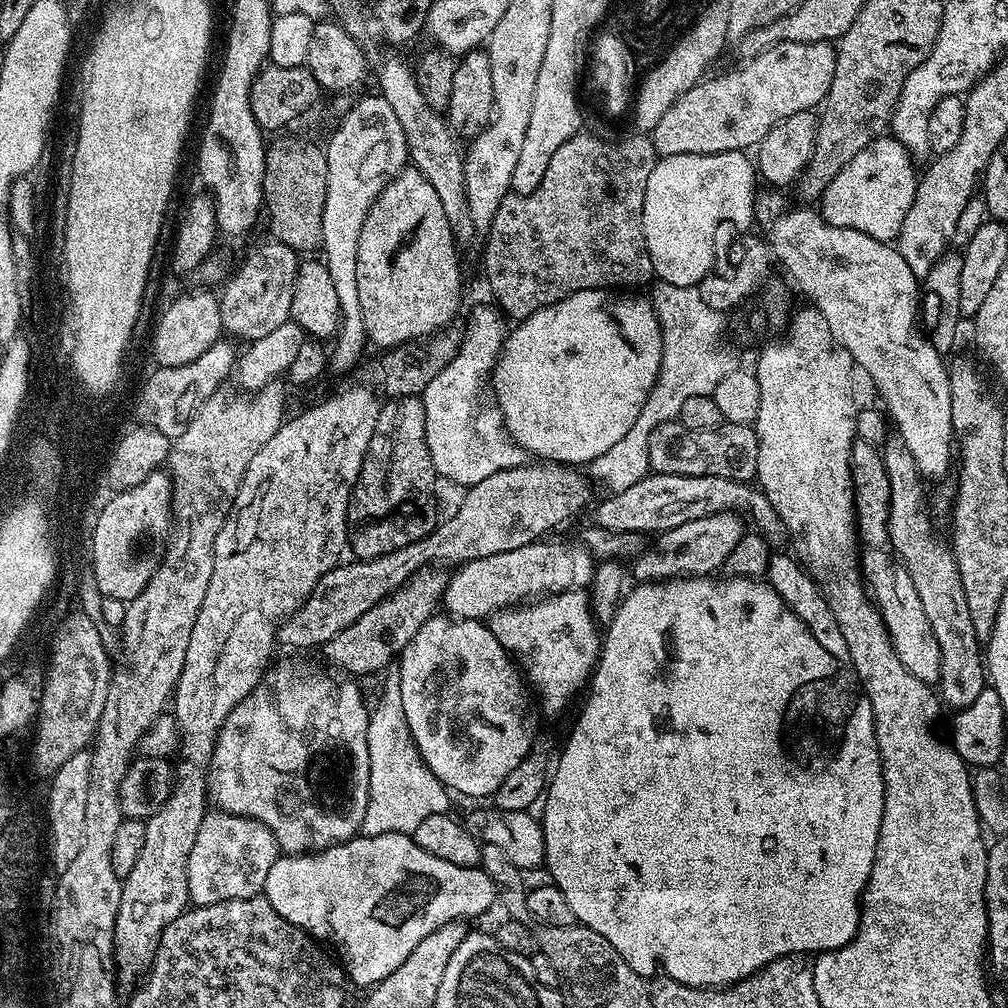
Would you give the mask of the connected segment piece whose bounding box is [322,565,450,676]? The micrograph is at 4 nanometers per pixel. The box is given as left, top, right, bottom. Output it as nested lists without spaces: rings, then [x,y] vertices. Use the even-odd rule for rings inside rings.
[[[440,566],[420,568],[411,579],[382,602],[375,604],[362,618],[355,620],[346,630],[322,646],[325,658],[350,676],[379,673],[388,668],[413,640],[418,630],[435,615],[450,577]]]

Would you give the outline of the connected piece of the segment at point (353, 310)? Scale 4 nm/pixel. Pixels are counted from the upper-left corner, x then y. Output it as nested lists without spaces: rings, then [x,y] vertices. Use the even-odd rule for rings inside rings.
[[[373,94],[355,101],[343,116],[325,147],[327,188],[320,247],[324,252],[322,263],[330,270],[340,303],[340,331],[334,337],[336,345],[330,348],[333,373],[350,371],[359,362],[366,345],[368,331],[362,318],[362,302],[358,302],[358,241],[366,214],[381,190],[404,171],[410,160],[405,130],[384,96]]]

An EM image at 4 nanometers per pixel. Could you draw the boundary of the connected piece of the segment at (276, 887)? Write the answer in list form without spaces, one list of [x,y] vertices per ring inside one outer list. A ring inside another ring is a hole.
[[[398,832],[382,833],[377,836],[360,834],[346,841],[345,844],[336,844],[332,848],[325,848],[322,852],[277,855],[274,866],[270,866],[270,874],[266,874],[262,894],[270,902],[270,906],[274,906],[274,910],[278,910],[278,914],[282,914],[282,918],[286,918],[294,926],[298,926],[308,933],[309,936],[320,942],[333,940],[340,947],[338,960],[346,973],[347,979],[351,983],[353,980],[356,984],[368,984],[367,986],[378,985],[390,974],[394,974],[394,970],[398,970],[398,966],[402,966],[402,962],[406,962],[406,957],[414,951],[414,946],[418,946],[418,942],[422,942],[422,938],[426,938],[426,934],[438,930],[438,926],[442,926],[451,920],[464,920],[469,918],[468,916],[480,916],[495,900],[496,903],[498,900],[496,884],[490,878],[490,874],[484,872],[483,868],[479,866],[463,868],[454,862],[446,862],[446,858],[434,858],[434,854],[422,850],[411,835]]]

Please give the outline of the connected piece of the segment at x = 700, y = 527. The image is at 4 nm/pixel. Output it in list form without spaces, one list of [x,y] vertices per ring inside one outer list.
[[[719,512],[706,518],[694,518],[690,522],[682,522],[682,526],[674,526],[670,530],[659,533],[656,540],[645,547],[644,553],[636,557],[630,564],[630,576],[636,582],[655,582],[657,580],[674,580],[686,576],[708,576],[717,568],[723,569],[726,558],[730,558],[730,550],[738,546],[738,542],[746,534],[746,527],[735,512]]]

